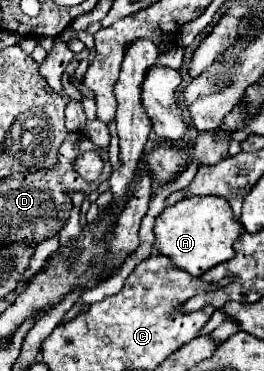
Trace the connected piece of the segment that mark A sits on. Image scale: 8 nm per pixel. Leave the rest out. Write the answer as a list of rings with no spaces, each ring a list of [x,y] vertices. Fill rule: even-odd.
[[[194,196],[162,210],[154,224],[154,248],[158,254],[168,256],[176,268],[192,276],[202,276],[216,264],[234,258],[232,244],[240,232],[242,224],[234,222],[232,208],[228,202],[224,202],[224,198]]]

